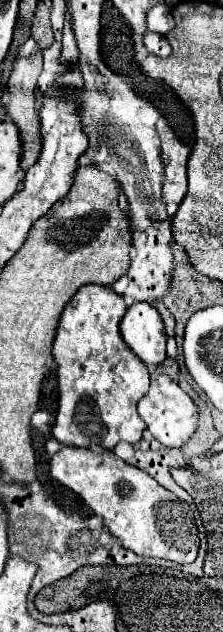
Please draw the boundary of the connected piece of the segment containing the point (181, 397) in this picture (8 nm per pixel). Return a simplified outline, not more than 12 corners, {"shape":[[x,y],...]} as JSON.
{"shape":[[164,373],[152,377],[138,413],[166,447],[196,431],[194,401]]}

